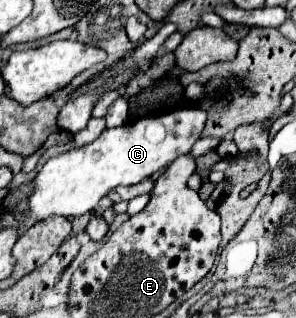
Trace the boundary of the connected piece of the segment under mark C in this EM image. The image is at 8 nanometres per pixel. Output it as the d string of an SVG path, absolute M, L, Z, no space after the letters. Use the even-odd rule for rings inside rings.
M180 108L156 118L142 118L128 126L106 128L94 142L82 146L80 150L70 150L52 158L34 178L34 190L28 196L24 220L36 224L54 214L70 218L92 212L100 198L116 186L138 184L154 172L170 166L174 158L186 154L200 138L206 116L208 114L198 108Z

